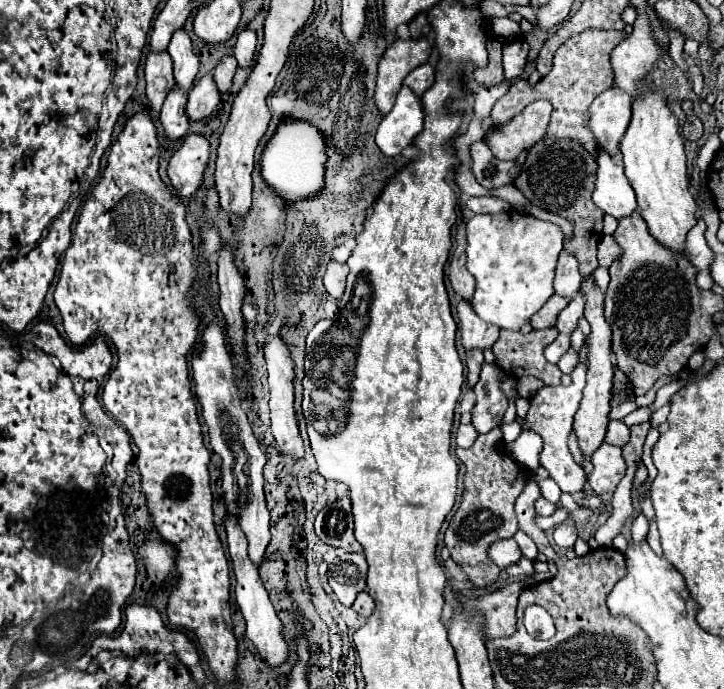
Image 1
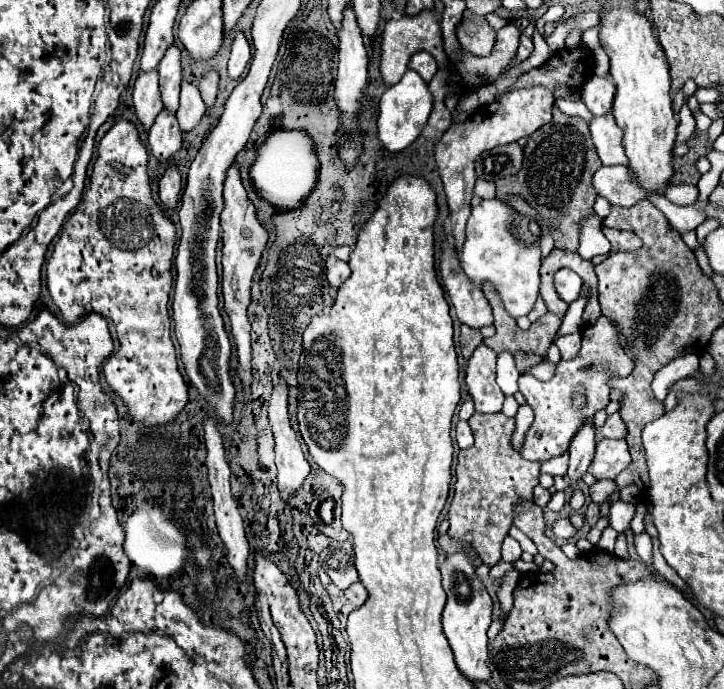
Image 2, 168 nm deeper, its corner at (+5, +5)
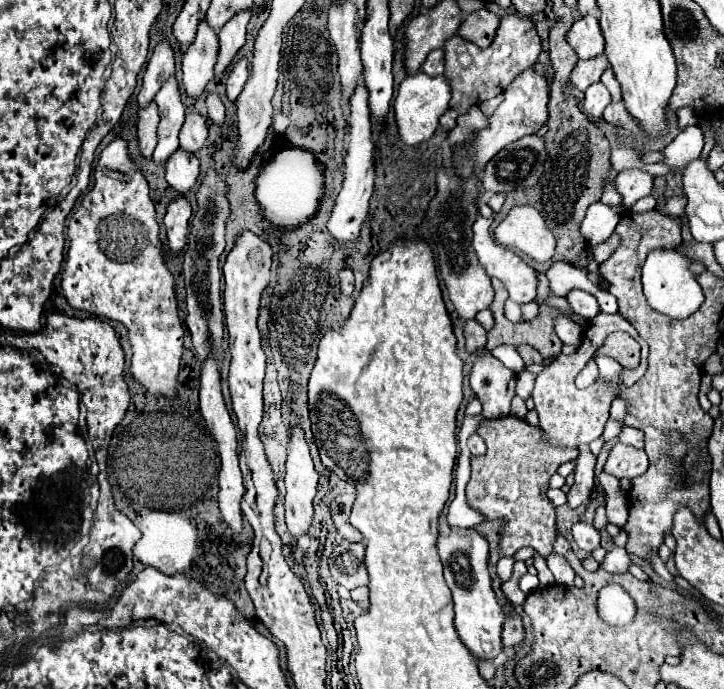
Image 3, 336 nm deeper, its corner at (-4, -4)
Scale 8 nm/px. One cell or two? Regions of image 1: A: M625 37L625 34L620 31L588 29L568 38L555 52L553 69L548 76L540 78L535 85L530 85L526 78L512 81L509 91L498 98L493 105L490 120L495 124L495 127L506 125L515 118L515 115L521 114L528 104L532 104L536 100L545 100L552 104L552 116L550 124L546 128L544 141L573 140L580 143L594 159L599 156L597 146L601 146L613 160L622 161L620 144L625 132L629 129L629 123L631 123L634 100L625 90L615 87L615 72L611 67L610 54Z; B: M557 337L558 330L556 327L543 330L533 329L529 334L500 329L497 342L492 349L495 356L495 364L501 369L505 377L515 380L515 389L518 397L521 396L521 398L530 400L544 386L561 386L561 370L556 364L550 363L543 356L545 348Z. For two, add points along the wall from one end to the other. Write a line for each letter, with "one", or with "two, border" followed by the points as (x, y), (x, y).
A: two, border (614, 87), (601, 91), (590, 102), (584, 113), (585, 127), (597, 145)
B: two, border (515, 380), (525, 375), (532, 375), (544, 385)

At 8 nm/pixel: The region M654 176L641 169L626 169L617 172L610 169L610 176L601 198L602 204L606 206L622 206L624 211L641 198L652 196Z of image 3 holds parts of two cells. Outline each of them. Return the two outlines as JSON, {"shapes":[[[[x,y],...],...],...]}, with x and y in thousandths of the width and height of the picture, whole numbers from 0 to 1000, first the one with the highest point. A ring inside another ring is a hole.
{"shapes":[[[[843,245],[843,255],[840,255],[838,269],[830,287],[831,296],[836,296],[837,299],[859,299],[859,284],[854,283],[847,267],[848,260],[852,257],[852,251],[852,247]]],[[[865,245],[852,251],[847,267],[854,283],[859,284],[859,302],[869,302],[885,287],[901,284],[903,255],[885,245]]]]}

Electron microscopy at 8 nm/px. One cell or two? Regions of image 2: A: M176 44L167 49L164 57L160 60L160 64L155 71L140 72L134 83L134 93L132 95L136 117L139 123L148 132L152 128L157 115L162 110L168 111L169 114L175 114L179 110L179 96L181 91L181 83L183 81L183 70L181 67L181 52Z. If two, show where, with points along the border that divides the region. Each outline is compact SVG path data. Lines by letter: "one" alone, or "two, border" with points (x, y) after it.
A: two, border (157, 70), (157, 85), (163, 109)

